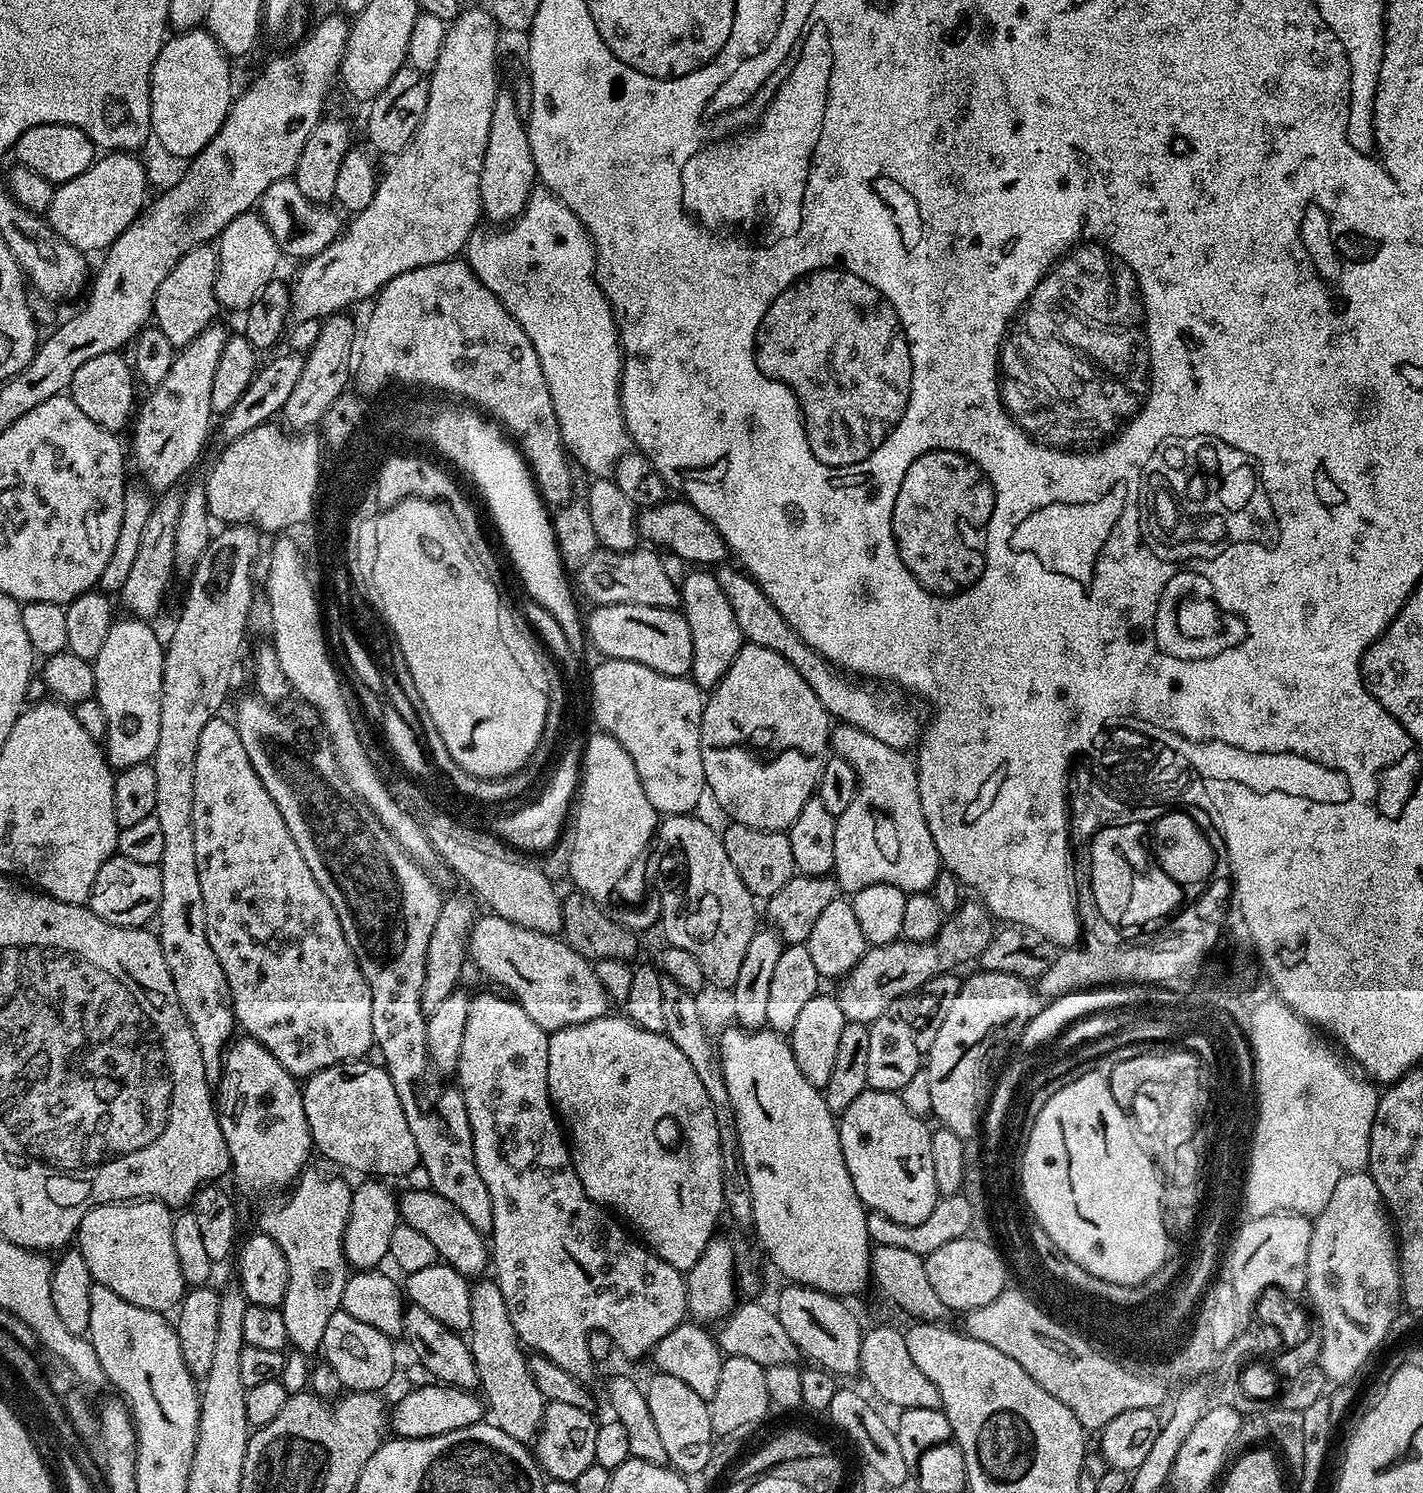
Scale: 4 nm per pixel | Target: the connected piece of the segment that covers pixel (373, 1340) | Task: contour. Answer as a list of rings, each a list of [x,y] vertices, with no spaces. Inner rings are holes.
[[[344,1311],[335,1312],[326,1325],[323,1359],[330,1365],[345,1389],[354,1392],[379,1393],[392,1380],[396,1372],[396,1352],[392,1349],[393,1341],[382,1330],[350,1318]]]

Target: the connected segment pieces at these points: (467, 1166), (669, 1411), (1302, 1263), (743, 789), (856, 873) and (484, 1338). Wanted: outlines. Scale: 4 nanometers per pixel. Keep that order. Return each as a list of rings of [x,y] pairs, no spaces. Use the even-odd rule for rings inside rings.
[[[251,695],[242,697],[236,704],[234,723],[238,738],[242,738],[242,746],[246,746],[246,758],[250,758],[254,774],[262,778],[262,786],[266,786],[270,798],[274,798],[286,822],[286,830],[290,830],[294,838],[294,846],[298,846],[302,858],[306,858],[306,866],[310,866],[314,882],[318,882],[318,886],[322,886],[322,894],[330,898],[330,906],[334,906],[334,914],[338,914],[338,922],[342,922],[342,934],[346,934],[346,942],[370,986],[372,1038],[375,1044],[382,1046],[384,1067],[390,1074],[390,1082],[394,1082],[394,1090],[398,1090],[398,1102],[402,1102],[406,1122],[410,1122],[410,1134],[414,1134],[414,1142],[418,1142],[420,1168],[428,1175],[427,1183],[432,1191],[442,1194],[446,1202],[458,1206],[474,1230],[491,1233],[494,1202],[490,1202],[490,1190],[486,1190],[486,1182],[482,1182],[482,1174],[478,1174],[478,1166],[474,1162],[466,1102],[455,1083],[443,1084],[440,1081],[443,1079],[430,1067],[428,1021],[424,1007],[420,1005],[426,978],[426,950],[430,946],[434,922],[438,922],[445,897],[440,896],[439,886],[428,877],[429,869],[398,846],[379,818],[363,802],[358,802],[352,789],[338,778],[335,767],[320,768],[318,761],[311,760],[304,753],[291,726],[276,713],[279,711],[268,701],[261,700],[259,695]]]
[[[661,1372],[653,1377],[646,1384],[646,1395],[650,1415],[654,1417],[658,1435],[662,1438],[662,1447],[666,1449],[668,1464],[685,1477],[695,1477],[706,1466],[714,1443],[709,1401],[698,1398],[698,1394],[694,1394],[686,1382],[678,1382],[678,1378],[670,1374]]]
[[[1275,1212],[1269,1216],[1254,1216],[1245,1221],[1236,1232],[1236,1241],[1232,1244],[1232,1257],[1228,1260],[1227,1275],[1239,1300],[1248,1306],[1255,1305],[1268,1287],[1280,1288],[1287,1294],[1303,1293],[1308,1282],[1308,1255],[1313,1221],[1306,1216],[1297,1216],[1295,1212]]]
[[[745,643],[726,674],[707,693],[700,723],[700,749],[704,782],[710,796],[724,807],[729,821],[758,830],[783,832],[802,814],[802,806],[819,789],[824,763],[830,755],[833,717],[806,686],[806,678],[766,646]]]
[[[864,740],[864,744],[852,744],[852,748],[856,748],[856,752],[864,748],[864,756],[852,756],[850,766],[856,771],[858,787],[854,794],[854,802],[850,802],[850,806],[846,806],[846,810],[842,810],[842,814],[836,817],[834,830],[836,883],[848,894],[875,884],[898,886],[906,894],[931,890],[942,869],[942,861],[934,846],[930,826],[926,826],[926,818],[922,814],[915,763],[907,755],[900,760],[892,760],[892,748],[886,746],[886,742],[872,744],[872,740]]]
[[[481,1279],[471,1285],[471,1290],[470,1347],[474,1362],[478,1366],[478,1388],[486,1401],[490,1423],[498,1426],[498,1430],[510,1434],[510,1438],[531,1445],[539,1434],[540,1424],[544,1420],[544,1395],[542,1390],[538,1390],[538,1382],[534,1382],[534,1374],[530,1374],[526,1349],[514,1330],[514,1322],[510,1322],[506,1298],[502,1298],[502,1290],[495,1279]]]

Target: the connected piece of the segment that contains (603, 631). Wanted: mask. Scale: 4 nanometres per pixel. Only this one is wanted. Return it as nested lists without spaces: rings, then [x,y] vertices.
[[[601,604],[591,609],[592,617],[586,620],[586,636],[601,653],[601,657],[610,660],[629,660],[642,666],[650,666],[650,670],[658,670],[667,676],[688,676],[692,670],[694,658],[694,642],[690,638],[690,626],[686,622],[683,611],[671,608],[655,608],[645,604]]]

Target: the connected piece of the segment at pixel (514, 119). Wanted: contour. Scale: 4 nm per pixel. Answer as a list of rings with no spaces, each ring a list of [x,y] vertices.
[[[500,90],[494,98],[494,110],[490,121],[490,134],[486,143],[485,161],[482,162],[480,200],[483,219],[493,220],[493,225],[504,226],[522,214],[533,188],[537,187],[538,177],[532,161],[532,151],[528,141],[526,120],[520,116],[511,91]]]

